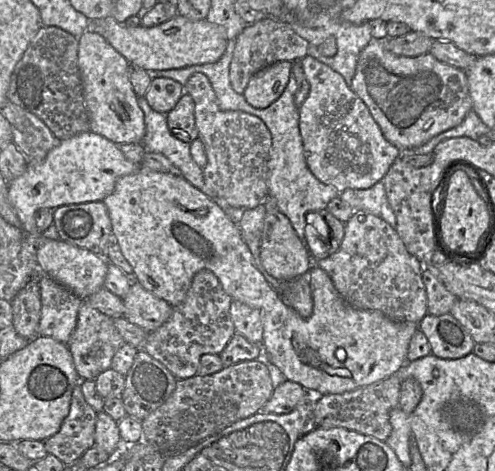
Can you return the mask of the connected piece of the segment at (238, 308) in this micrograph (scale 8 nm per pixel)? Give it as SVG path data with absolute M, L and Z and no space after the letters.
M232 300L230 316L235 332L244 336L248 341L260 344L263 338L263 322L260 312L240 301Z

